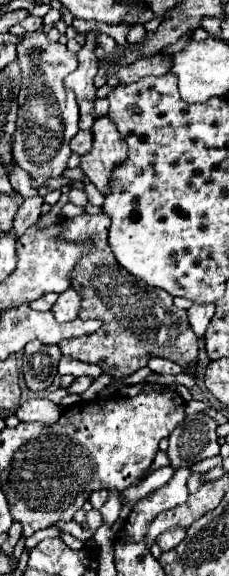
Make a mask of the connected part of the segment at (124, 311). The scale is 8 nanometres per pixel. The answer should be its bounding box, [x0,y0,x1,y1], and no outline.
[58,214,198,378]

